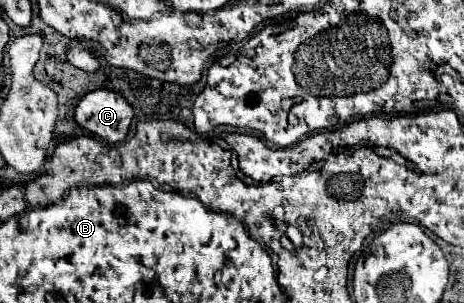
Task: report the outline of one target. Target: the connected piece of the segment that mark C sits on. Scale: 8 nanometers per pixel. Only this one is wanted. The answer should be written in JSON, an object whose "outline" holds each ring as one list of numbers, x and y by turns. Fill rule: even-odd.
{"outline":[[93,90,77,104,75,120,93,136,113,144,127,136,133,120,133,108,119,92]]}

